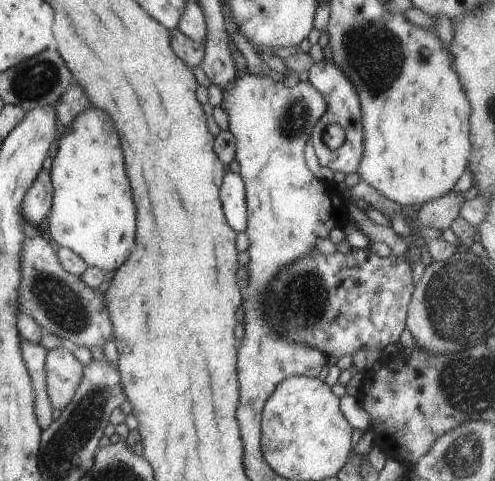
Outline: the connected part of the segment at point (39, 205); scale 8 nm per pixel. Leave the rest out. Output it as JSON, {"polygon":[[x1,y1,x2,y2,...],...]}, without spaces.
{"polygon":[[41,168,22,202,24,217,29,223,38,226,43,218,49,216,53,195,51,172]]}

